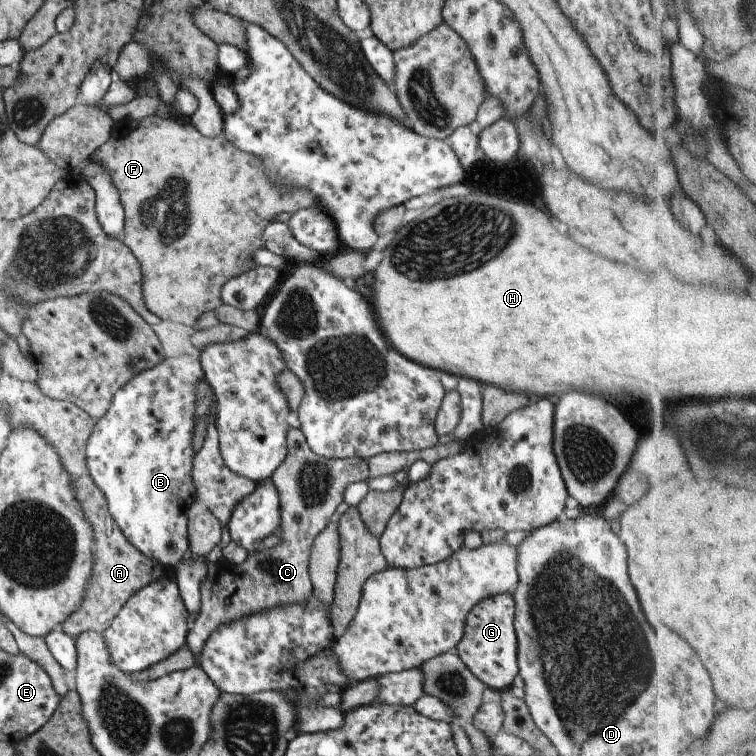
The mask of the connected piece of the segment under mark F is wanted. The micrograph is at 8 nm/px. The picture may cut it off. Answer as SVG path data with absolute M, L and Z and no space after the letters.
M153 114L140 120L124 118L113 122L112 126L109 138L101 146L98 146L95 152L87 159L97 159L105 165L105 168L108 168L113 186L117 189L124 214L121 240L139 263L144 305L147 310L157 315L161 321L175 321L191 327L199 320L199 316L203 312L217 308L217 306L223 303L220 297L221 287L233 277L239 276L253 267L257 267L253 263L251 254L255 250L259 250L259 248L265 249L262 237L263 229L269 223L275 221L277 214L281 214L281 212L293 213L296 210L310 207L316 200L314 194L303 187L278 189L268 181L264 173L262 160L258 156L250 155L235 148L229 141L226 141L223 132L211 138L204 137L192 125L189 118L184 117L182 120L172 117L160 118Z

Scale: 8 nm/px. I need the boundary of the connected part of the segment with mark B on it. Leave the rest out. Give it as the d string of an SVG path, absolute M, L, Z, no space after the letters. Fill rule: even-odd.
M187 355L165 357L151 370L137 373L114 394L108 409L94 421L85 447L89 474L104 494L108 511L126 541L143 557L169 567L191 556L186 527L186 510L195 501L190 477L194 450L190 440L196 405L195 385L203 378L198 358Z

